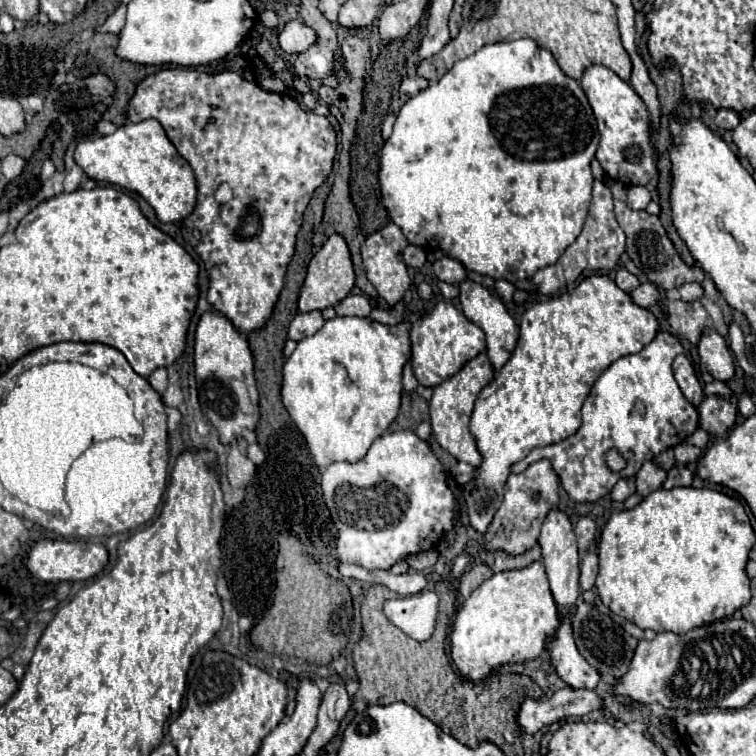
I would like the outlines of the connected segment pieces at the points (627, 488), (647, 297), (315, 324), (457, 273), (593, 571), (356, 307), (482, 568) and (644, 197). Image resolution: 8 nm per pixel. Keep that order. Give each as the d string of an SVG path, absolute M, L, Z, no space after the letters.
M618 480L616 482L616 486L612 488L612 500L616 500L616 502L624 502L630 494L634 492L634 486L630 486L630 480Z
M646 282L646 284L640 284L638 288L634 288L634 290L630 292L630 298L632 298L634 304L638 304L638 306L642 306L642 308L650 308L652 304L658 302L660 292L658 292L658 288L656 288L654 284Z
M318 310L310 314L296 314L288 326L288 340L300 342L302 338L314 336L322 326L324 326L324 320Z
M444 256L442 260L434 262L434 274L440 280L448 282L448 284L460 284L460 282L464 282L468 278L466 268L458 260L448 258L448 256Z
M590 552L584 556L584 560L580 564L580 590L582 592L592 590L596 576L598 576L598 556L596 556L596 552Z
M350 294L348 298L344 298L342 302L338 302L334 306L336 314L338 316L360 316L360 318L366 318L372 310L368 298L364 298L362 294Z
M476 564L476 566L468 568L468 570L462 574L462 578L460 578L460 588L458 588L460 594L462 594L464 598L468 598L470 592L472 592L474 588L478 588L484 580L488 580L492 574L494 574L494 572L492 572L486 564Z
M630 186L628 188L628 206L632 210L644 210L650 202L650 192L644 186Z

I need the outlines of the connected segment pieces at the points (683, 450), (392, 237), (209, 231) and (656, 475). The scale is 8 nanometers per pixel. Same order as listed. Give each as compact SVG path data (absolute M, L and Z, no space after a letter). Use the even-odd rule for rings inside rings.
M682 442L682 444L674 446L672 450L674 450L676 464L684 464L684 466L692 466L698 460L698 456L702 454L700 448L696 448L696 446L688 444L688 442Z
M389 223L382 230L378 230L376 234L368 236L364 246L362 246L362 262L366 268L366 276L372 282L372 286L376 288L376 292L380 296L384 296L384 300L388 304L396 304L400 302L400 298L406 292L406 286L410 288L410 276L408 276L408 268L402 260L402 250L408 246L404 234L400 232L400 228L394 223Z
M166 68L166 70L160 70L156 74L152 74L152 76L146 76L136 86L136 92L134 92L134 96L132 96L130 104L128 104L128 120L130 122L142 122L142 120L148 120L148 118L154 118L154 120L158 120L162 124L168 140L176 146L178 154L192 166L194 176L196 176L198 202L196 202L196 208L192 210L192 214L182 222L182 236L196 250L196 254L200 256L200 260L204 262L204 268L208 272L208 282L210 282L210 286L208 286L208 302L212 304L214 310L226 314L234 322L234 326L236 326L236 330L240 334L248 334L252 330L264 326L264 322L272 314L272 308L274 308L274 304L278 300L278 294L280 294L280 290L284 286L284 274L286 274L286 266L288 266L288 262L290 262L290 258L294 254L294 242L296 242L296 234L298 234L300 224L302 224L302 214L304 214L314 190L328 178L328 174L332 170L334 156L336 156L336 130L334 130L332 122L326 116L304 112L294 102L292 96L266 92L258 84L244 80L242 76L238 76L234 72L206 74L206 72L198 72L198 70L192 70L192 68ZM224 182L228 182L232 192L234 192L234 198L228 204L220 204L214 198L214 192Z
M652 460L644 462L644 466L640 468L640 472L636 474L636 488L640 496L648 496L650 492L658 490L662 486L662 482L666 480L666 472Z

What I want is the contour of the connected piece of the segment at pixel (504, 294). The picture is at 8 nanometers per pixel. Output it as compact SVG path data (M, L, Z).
M498 280L496 286L494 286L494 290L496 290L496 294L498 294L504 302L510 302L516 288L514 288L510 282L506 282L506 280Z

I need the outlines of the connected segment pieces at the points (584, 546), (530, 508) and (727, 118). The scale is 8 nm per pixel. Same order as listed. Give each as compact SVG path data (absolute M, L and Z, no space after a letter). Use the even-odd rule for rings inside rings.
M582 516L576 522L574 532L576 532L576 538L578 538L578 550L584 554L590 548L590 544L594 542L594 538L596 538L596 523L592 518Z
M534 462L528 466L522 474L510 474L506 482L506 494L502 500L502 506L498 508L492 524L488 526L484 534L484 550L488 552L506 552L508 556L524 554L526 550L534 548L538 544L540 528L546 518L546 514L552 510L552 506L558 506L558 476L554 474L550 462Z
M720 109L714 117L717 127L724 130L733 130L740 123L740 114L730 109Z

